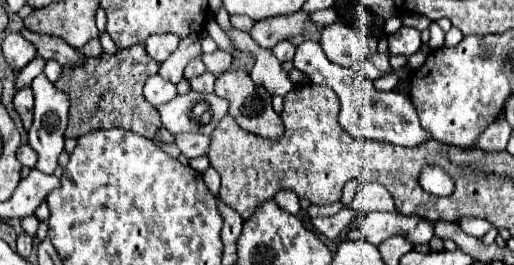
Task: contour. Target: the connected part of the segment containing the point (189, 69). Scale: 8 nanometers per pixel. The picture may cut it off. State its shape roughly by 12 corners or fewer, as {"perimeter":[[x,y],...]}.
{"perimeter":[[201,58],[191,60],[185,66],[185,78],[205,74]]}

